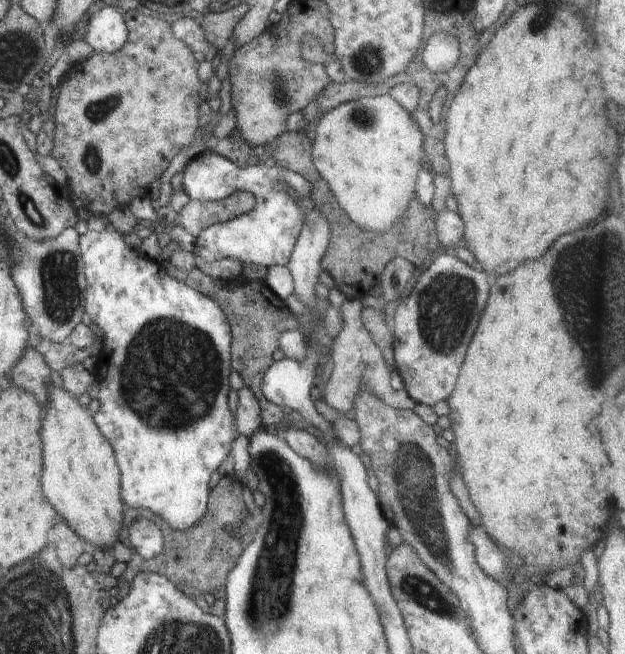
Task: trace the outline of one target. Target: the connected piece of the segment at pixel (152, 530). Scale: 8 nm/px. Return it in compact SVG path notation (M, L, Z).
M139 517L130 526L130 542L143 561L162 560L165 545L160 527L151 519Z

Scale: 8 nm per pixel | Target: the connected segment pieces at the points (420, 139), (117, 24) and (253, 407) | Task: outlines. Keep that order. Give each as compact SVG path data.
M385 94L346 101L321 115L315 125L316 137L312 145L314 166L350 220L356 226L374 230L378 234L390 232L390 228L398 226L410 202L414 200L418 169L425 163L424 136L418 124L411 118L411 114L390 94Z
M103 7L91 16L86 42L98 53L114 53L122 49L128 39L124 16L116 8Z
M243 387L239 390L235 413L236 433L249 438L257 432L260 426L262 426L262 418L258 398L250 388Z

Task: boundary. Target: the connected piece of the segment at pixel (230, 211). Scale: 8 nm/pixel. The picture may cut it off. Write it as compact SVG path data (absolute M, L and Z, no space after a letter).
M249 192L240 194L238 206L224 206L224 202L206 202L204 199L190 199L178 213L177 223L192 236L197 237L207 226L226 222L248 214L255 205L255 196Z

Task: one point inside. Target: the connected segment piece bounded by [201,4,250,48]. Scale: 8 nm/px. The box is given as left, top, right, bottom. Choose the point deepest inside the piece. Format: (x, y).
(218, 27)

